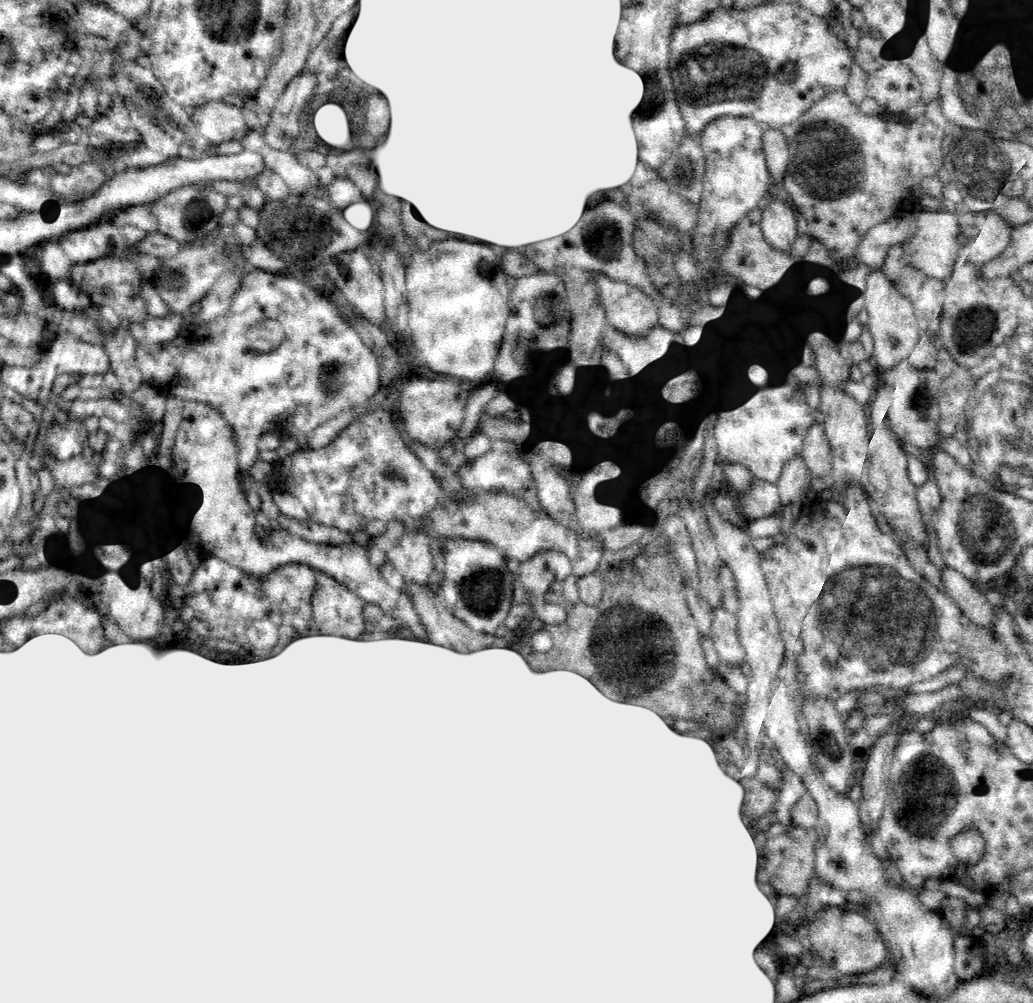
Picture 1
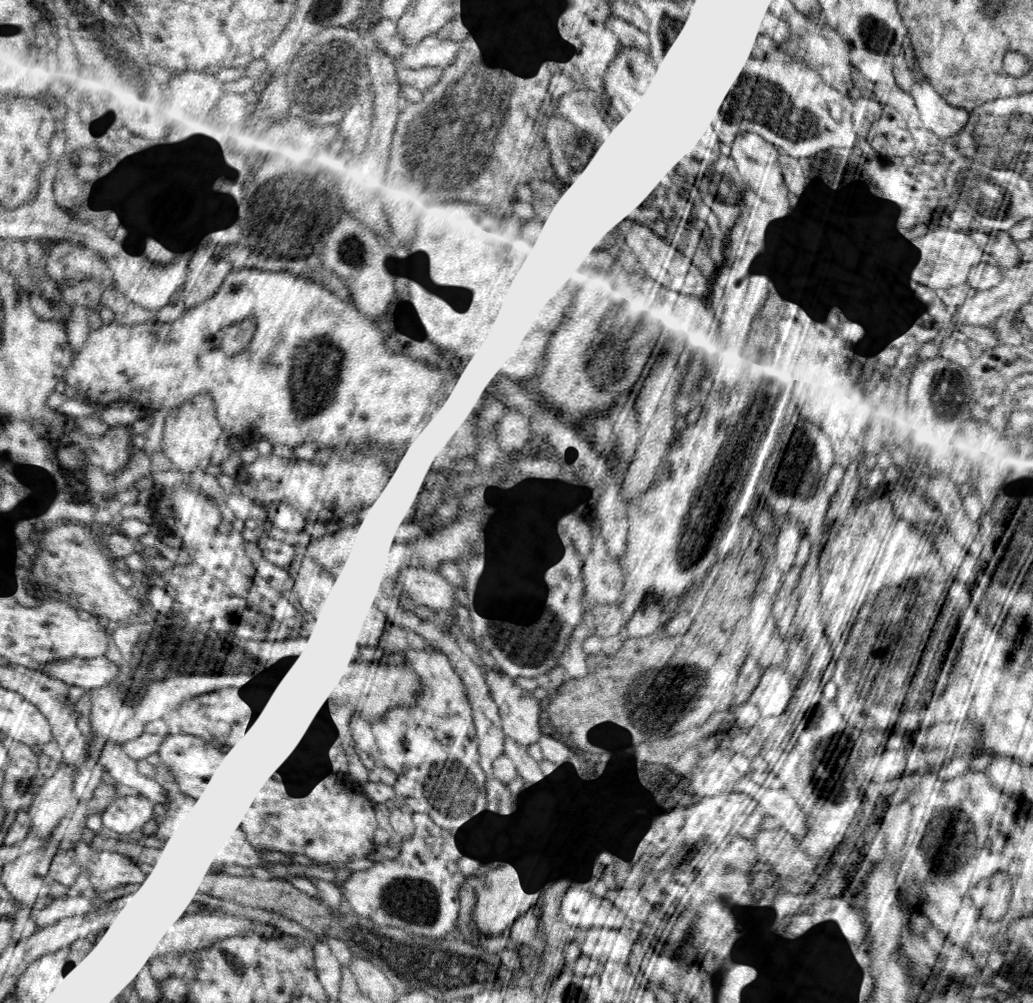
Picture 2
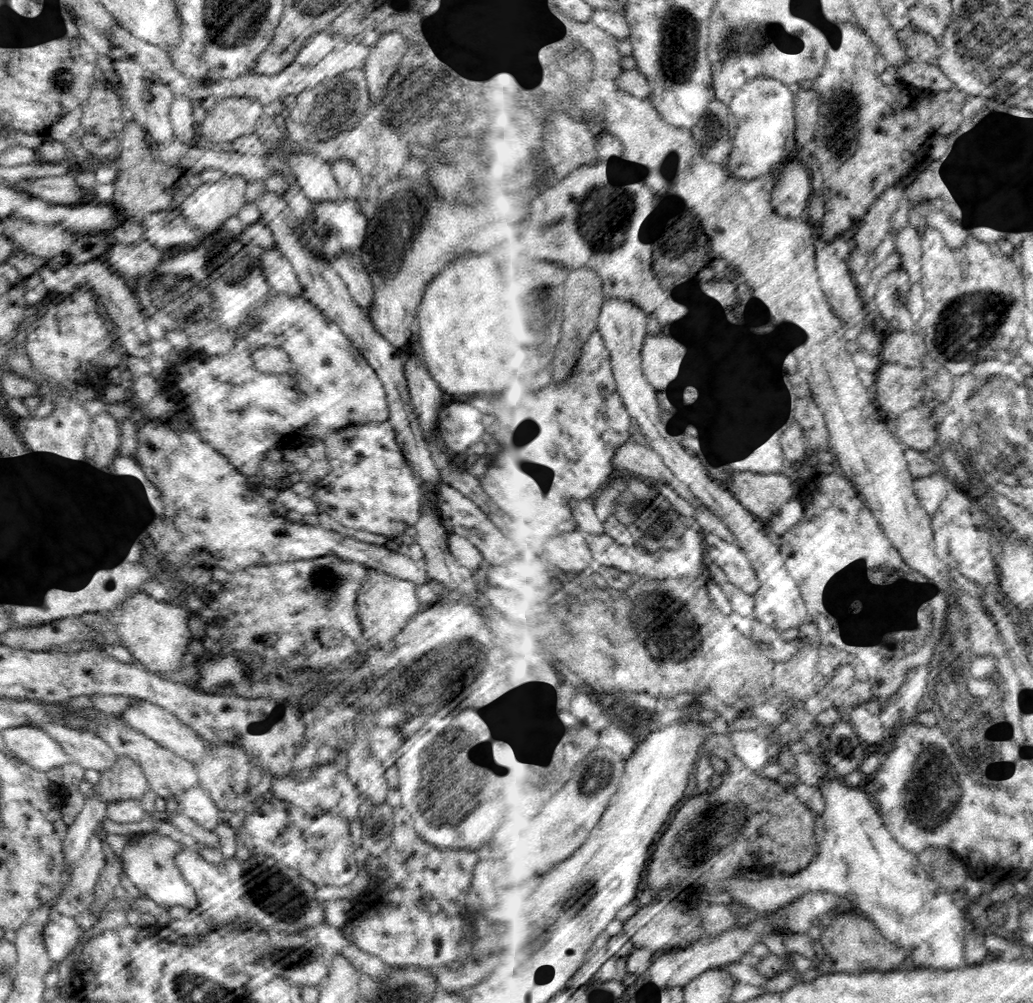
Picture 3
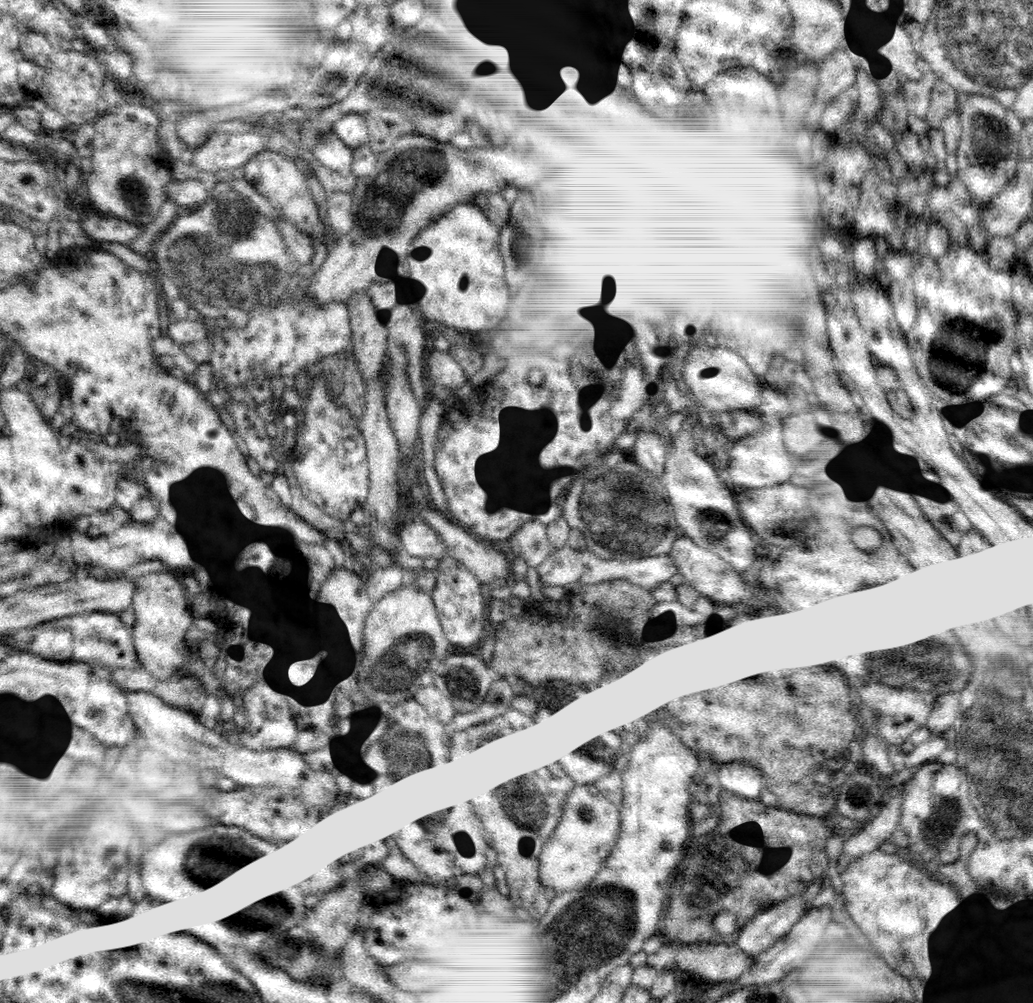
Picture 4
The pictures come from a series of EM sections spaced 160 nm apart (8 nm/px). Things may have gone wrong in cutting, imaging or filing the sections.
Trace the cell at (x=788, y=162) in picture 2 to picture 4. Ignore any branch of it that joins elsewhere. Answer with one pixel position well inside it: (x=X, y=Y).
(x=797, y=94)

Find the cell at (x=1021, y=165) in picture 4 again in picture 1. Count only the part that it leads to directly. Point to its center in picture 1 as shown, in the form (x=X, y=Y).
(x=989, y=235)

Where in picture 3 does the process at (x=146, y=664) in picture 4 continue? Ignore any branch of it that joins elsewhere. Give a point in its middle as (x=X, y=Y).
(x=154, y=630)

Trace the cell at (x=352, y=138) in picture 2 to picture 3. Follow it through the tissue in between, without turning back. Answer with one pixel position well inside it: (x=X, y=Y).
(x=389, y=50)

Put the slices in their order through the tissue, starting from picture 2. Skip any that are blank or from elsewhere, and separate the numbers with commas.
2, 1, 3, 4

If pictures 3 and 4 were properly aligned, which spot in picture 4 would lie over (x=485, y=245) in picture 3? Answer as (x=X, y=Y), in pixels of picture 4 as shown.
(x=478, y=198)

